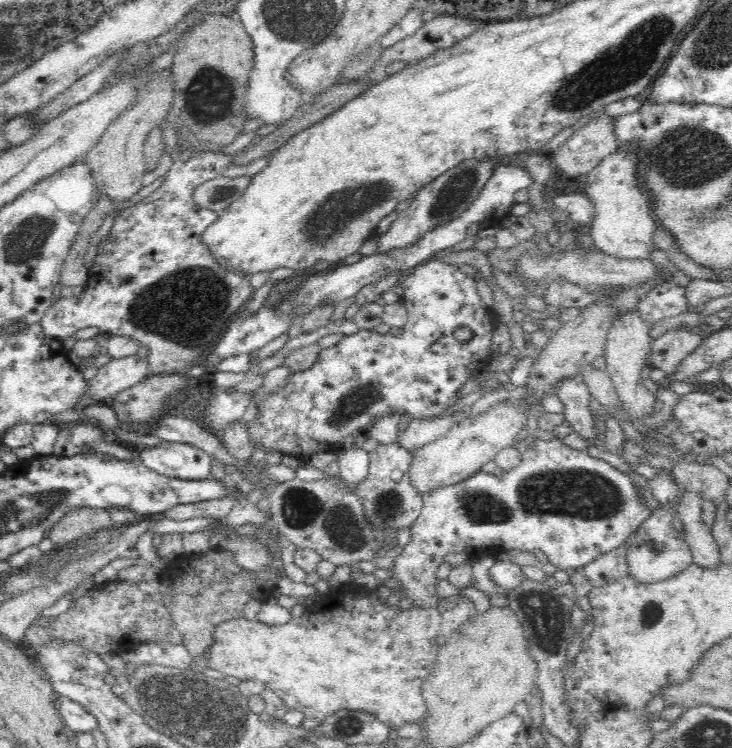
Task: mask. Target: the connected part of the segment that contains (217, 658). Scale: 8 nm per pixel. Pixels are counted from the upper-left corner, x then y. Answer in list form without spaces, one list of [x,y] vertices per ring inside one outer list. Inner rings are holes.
[[[347,583],[324,600],[311,602],[303,615],[282,626],[244,617],[221,622],[214,628],[214,644],[206,658],[210,669],[240,681],[254,680],[273,690],[289,709],[304,713],[305,720],[301,725],[304,730],[315,730],[330,714],[347,709],[370,713],[389,729],[398,731],[405,724],[427,722],[429,708],[422,698],[420,686],[450,635],[476,614],[478,611],[472,600],[462,595],[446,597],[437,607],[429,609],[413,606],[401,610],[398,604],[386,605],[386,600],[376,595],[376,588]]]

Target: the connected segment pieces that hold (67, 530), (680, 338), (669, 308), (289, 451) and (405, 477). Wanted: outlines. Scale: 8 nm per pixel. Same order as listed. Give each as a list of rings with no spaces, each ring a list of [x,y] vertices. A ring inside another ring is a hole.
[[[78,507],[67,512],[50,530],[49,538],[58,548],[80,541],[114,522],[106,508]]]
[[[671,329],[652,344],[651,364],[668,375],[677,371],[678,365],[699,347],[702,338],[685,329]]]
[[[668,278],[652,287],[638,301],[637,310],[649,326],[664,318],[674,317],[688,310],[686,289]]]
[[[431,259],[426,263],[420,264],[417,268],[402,278],[398,284],[403,288],[402,301],[407,308],[407,322],[404,324],[404,332],[401,336],[393,336],[390,333],[378,334],[374,330],[360,330],[356,334],[346,335],[337,344],[332,347],[324,348],[318,355],[318,360],[308,369],[292,373],[285,385],[275,393],[266,393],[266,391],[259,390],[254,394],[252,403],[256,407],[257,417],[254,417],[249,423],[247,423],[247,429],[250,435],[250,440],[253,446],[259,444],[267,453],[268,452],[280,452],[286,456],[306,456],[316,452],[326,451],[335,452],[340,451],[342,447],[342,440],[346,436],[354,434],[360,427],[370,424],[370,421],[375,416],[385,416],[389,411],[405,410],[414,419],[425,419],[432,417],[441,417],[444,414],[444,410],[448,410],[450,406],[458,404],[460,402],[460,396],[458,396],[458,390],[473,378],[474,372],[477,374],[480,371],[487,369],[489,361],[491,360],[494,352],[492,350],[492,332],[495,324],[493,323],[488,308],[483,302],[478,291],[476,291],[476,281],[472,276],[466,276],[464,272],[460,272],[458,266],[451,266],[450,264],[444,264],[438,259]],[[460,326],[466,326],[473,331],[473,338],[468,343],[460,343],[454,337],[454,332],[460,328]]]
[[[379,443],[377,448],[369,452],[369,459],[368,477],[353,488],[364,507],[366,519],[374,525],[374,529],[386,530],[389,539],[392,535],[396,536],[398,530],[410,528],[423,507],[424,498],[410,482],[413,453],[399,443]]]

